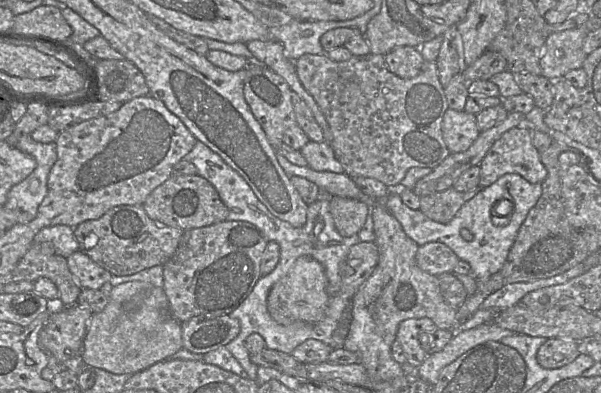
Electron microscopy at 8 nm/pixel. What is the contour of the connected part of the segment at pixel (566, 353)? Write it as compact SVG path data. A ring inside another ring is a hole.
M548 338L538 350L537 361L543 368L557 369L571 363L579 355L577 341Z

